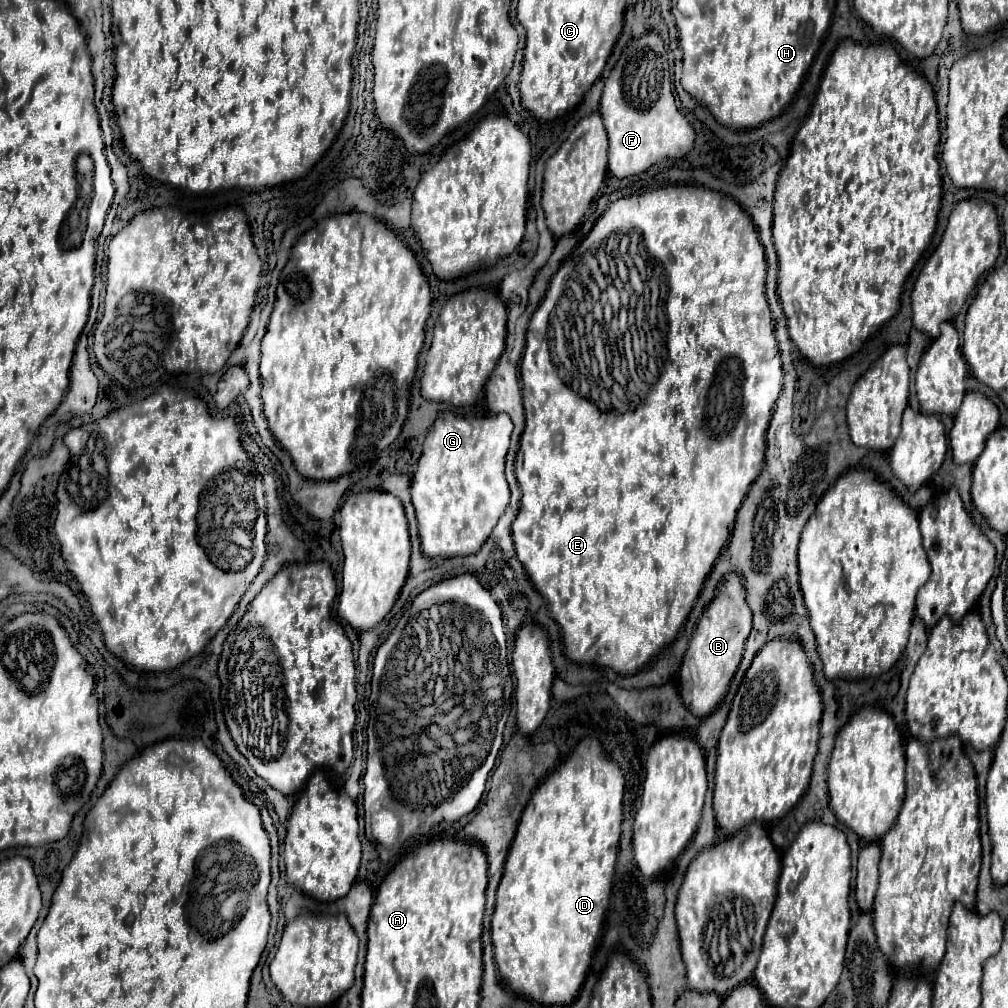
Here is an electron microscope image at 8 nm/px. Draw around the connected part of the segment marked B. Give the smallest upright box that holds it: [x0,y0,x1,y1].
[679,574,751,718]

